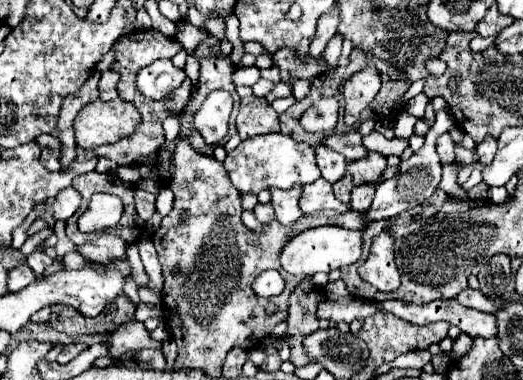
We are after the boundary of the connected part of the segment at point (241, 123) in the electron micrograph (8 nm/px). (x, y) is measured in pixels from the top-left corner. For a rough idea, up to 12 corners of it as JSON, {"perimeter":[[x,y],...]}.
{"perimeter":[[241,98],[241,140],[279,132],[279,118],[265,98]]}

